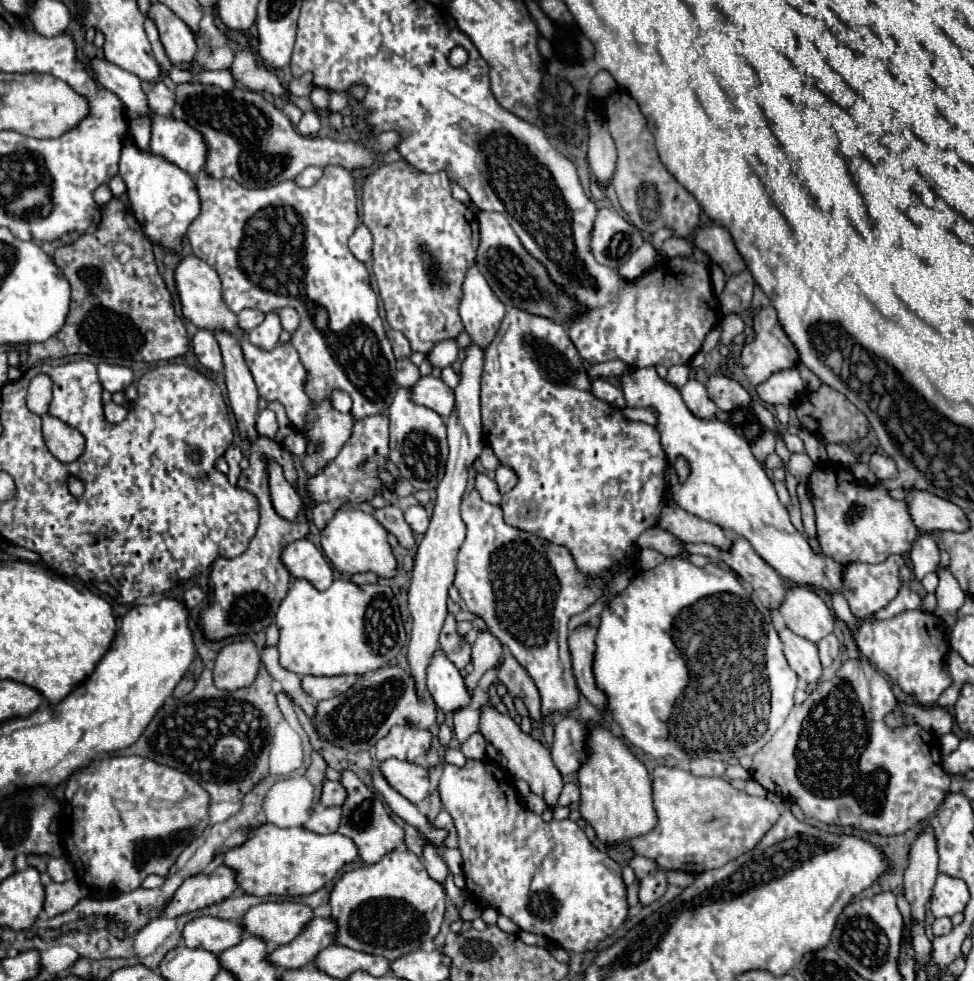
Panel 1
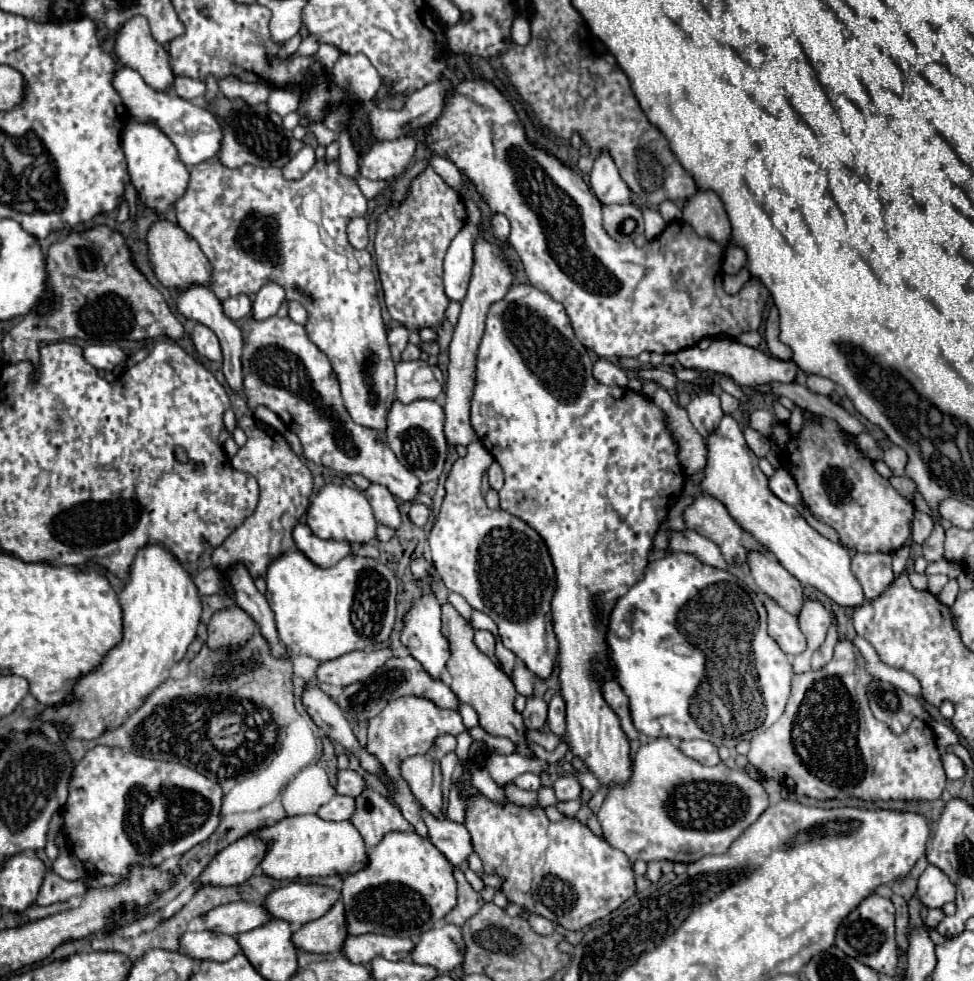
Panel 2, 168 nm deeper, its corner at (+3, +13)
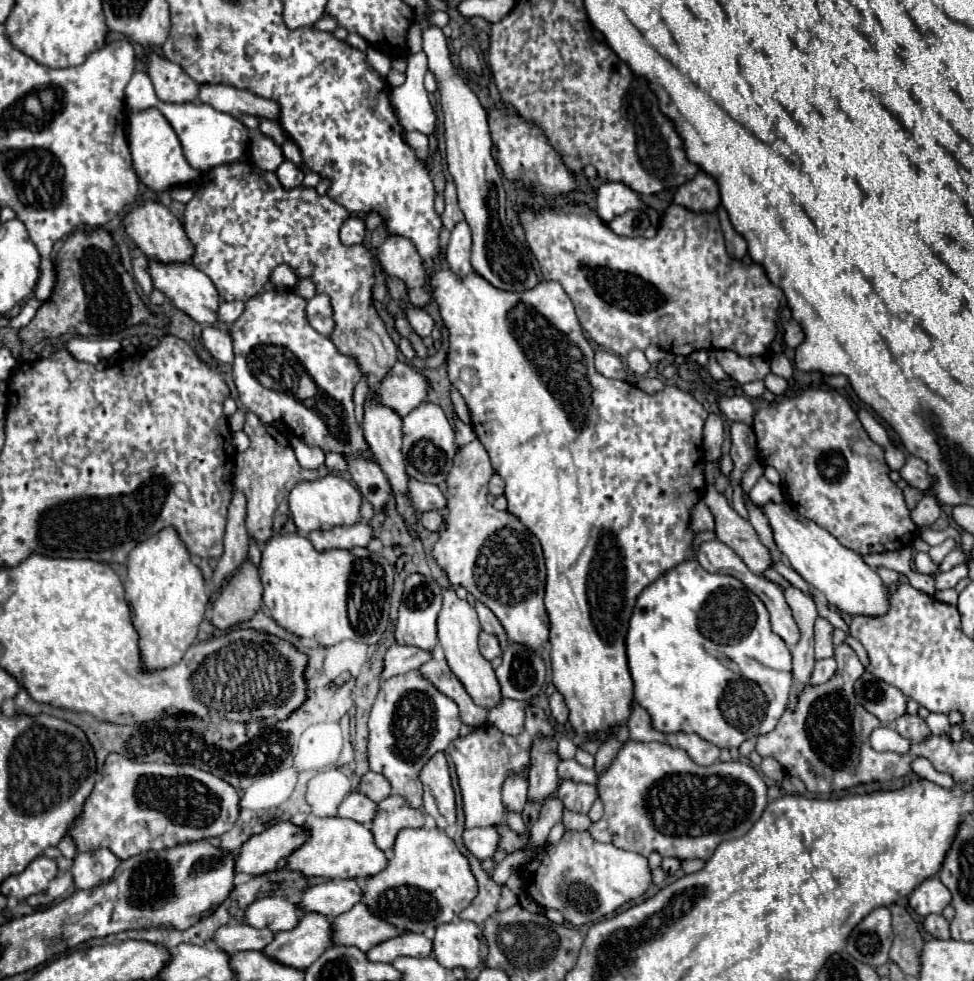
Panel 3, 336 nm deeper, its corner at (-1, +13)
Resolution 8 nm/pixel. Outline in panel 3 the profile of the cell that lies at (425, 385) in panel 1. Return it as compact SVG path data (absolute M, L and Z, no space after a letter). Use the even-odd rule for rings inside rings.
M398 361L382 381L380 399L384 405L392 407L400 417L404 417L414 407L426 401L428 391L430 381L412 365Z

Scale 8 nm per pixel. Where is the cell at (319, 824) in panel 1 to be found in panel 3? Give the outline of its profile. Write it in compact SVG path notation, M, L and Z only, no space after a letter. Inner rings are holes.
M356 791L350 793L338 807L338 817L354 819L362 825L370 825L370 821L374 819L374 813L376 813L376 803Z

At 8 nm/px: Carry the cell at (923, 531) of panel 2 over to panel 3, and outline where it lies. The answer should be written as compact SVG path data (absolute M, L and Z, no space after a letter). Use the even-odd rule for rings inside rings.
M926 493L922 501L912 509L912 521L918 527L930 527L940 517L940 503L932 493Z

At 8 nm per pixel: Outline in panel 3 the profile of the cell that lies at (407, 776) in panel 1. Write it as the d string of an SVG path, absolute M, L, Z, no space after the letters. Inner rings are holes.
M444 753L426 763L420 771L420 783L424 785L424 811L436 819L440 829L452 825L456 821L456 803Z

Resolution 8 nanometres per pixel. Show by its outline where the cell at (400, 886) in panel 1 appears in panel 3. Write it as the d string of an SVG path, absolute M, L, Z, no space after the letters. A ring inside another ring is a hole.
M402 829L396 835L396 843L392 847L392 859L388 859L388 865L368 877L364 881L364 891L362 891L362 901L366 907L382 921L394 925L398 931L408 931L408 933L424 933L426 929L434 929L440 923L452 921L462 909L470 905L470 901L476 897L478 885L474 875L470 873L468 859L458 851L456 843L446 837L444 831L440 829Z

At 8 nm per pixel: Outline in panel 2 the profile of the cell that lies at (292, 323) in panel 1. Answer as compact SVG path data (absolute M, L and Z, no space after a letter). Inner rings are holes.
M290 301L288 317L290 317L292 321L300 323L300 325L306 325L306 321L308 321L308 311L304 309L304 305L302 305L302 303L298 303L298 301Z

